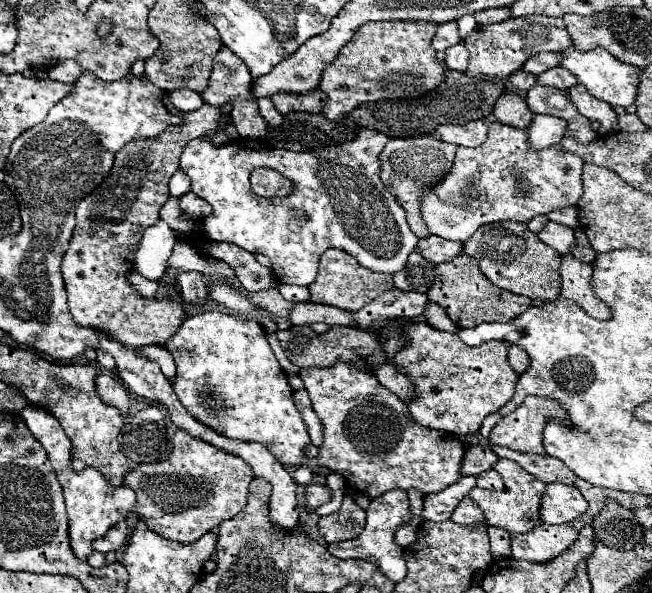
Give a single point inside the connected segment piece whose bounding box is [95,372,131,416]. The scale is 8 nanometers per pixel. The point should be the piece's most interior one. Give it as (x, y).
(109, 387)

